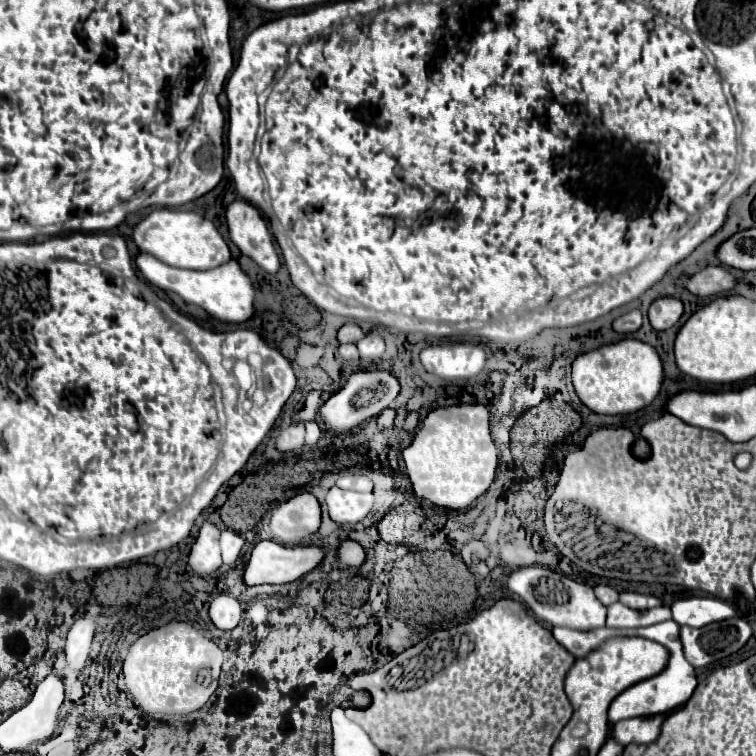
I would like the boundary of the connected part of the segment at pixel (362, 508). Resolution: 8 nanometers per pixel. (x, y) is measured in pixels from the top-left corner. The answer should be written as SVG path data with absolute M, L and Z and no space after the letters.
M334 486L326 494L328 512L336 524L356 524L364 520L364 516L372 510L372 502L374 502L372 492L362 494Z

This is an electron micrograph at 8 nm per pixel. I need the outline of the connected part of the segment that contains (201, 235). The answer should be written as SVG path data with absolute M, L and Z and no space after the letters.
M172 208L154 210L134 228L134 242L138 244L140 252L148 252L158 260L162 260L164 264L176 268L210 270L230 260L230 248L220 230L214 226L214 222L188 210L172 210Z

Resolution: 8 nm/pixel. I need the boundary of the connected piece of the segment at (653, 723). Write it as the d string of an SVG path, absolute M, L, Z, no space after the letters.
M648 716L648 718L630 718L612 726L610 736L622 744L650 744L658 738L664 716Z

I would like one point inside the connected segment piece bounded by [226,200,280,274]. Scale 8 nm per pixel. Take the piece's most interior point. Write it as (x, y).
(248, 230)

